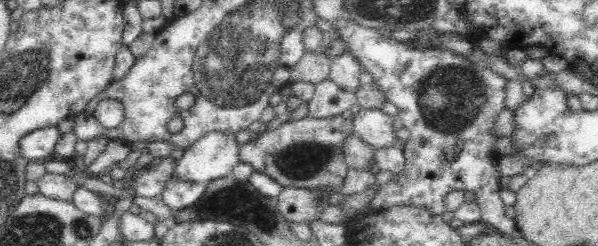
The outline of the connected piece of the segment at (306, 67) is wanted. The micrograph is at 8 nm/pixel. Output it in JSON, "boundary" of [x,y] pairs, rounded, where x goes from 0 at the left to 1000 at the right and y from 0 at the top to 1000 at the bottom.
{"boundary":[[[540,211],[508,215],[498,260],[490,276],[485,337],[517,333],[532,341],[552,321],[554,240]]]}

